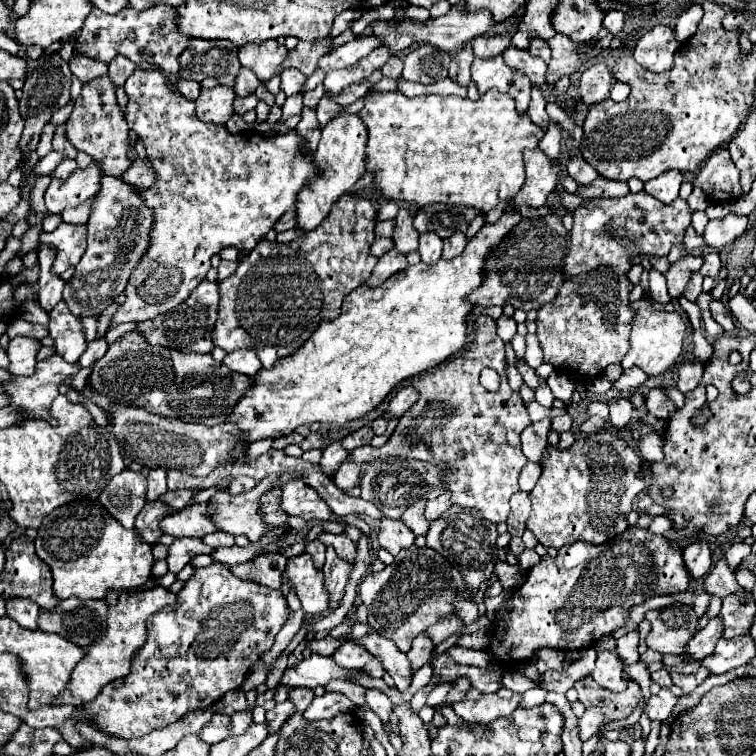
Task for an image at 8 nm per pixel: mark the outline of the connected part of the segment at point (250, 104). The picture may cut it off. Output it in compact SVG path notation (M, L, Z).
M249 95L249 97L237 97L235 99L235 113L237 115L243 115L245 111L251 111L257 107L257 97L255 95Z

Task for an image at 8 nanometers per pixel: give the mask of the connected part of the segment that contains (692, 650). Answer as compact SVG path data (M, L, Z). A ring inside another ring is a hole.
M715 615L713 619L709 619L709 625L703 627L693 637L693 641L689 641L689 649L687 649L687 653L683 653L683 657L687 661L709 657L715 649L715 643L721 639L721 635L723 635L723 619L721 619L721 615Z

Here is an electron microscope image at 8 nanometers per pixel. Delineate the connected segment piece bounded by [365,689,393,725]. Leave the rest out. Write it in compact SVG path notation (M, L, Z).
M367 689L365 699L367 699L367 705L369 705L369 707L371 707L379 717L381 717L383 725L387 725L391 713L393 713L391 699L389 699L385 693L381 693L379 689Z

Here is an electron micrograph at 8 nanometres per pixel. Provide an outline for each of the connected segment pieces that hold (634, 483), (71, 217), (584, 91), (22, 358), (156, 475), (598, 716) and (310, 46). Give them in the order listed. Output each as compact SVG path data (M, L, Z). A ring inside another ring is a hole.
M611 429L597 431L585 439L577 439L569 449L559 449L557 445L549 445L541 459L543 473L535 485L531 495L531 515L527 519L527 529L531 529L537 541L545 547L561 549L563 545L571 545L575 541L587 541L593 545L605 543L627 529L627 515L633 511L635 497L645 489L645 481L639 479L643 469L643 459L639 453L617 433Z
M93 199L85 201L81 207L65 209L65 211L61 213L63 221L65 221L65 223L75 223L75 225L85 225L85 223L89 221L89 217L91 217L91 203L93 203Z
M596 63L586 69L580 79L579 93L585 105L601 103L609 97L613 87L613 75L603 63Z
M15 337L9 343L9 371L13 375L33 375L37 365L37 351L41 349L39 341L33 337Z
M151 469L147 477L147 501L157 501L163 493L167 493L167 471L165 469Z
M589 707L583 717L579 719L579 733L581 733L581 741L587 741L589 737L597 735L601 731L601 721L605 721L603 713L599 707Z
M301 41L299 47L291 51L289 61L285 61L285 69L289 69L289 67L299 67L305 75L311 75L311 73L315 71L317 61L321 59L323 53L327 53L325 47L319 49L319 51L315 51L315 43L303 43L303 41Z

